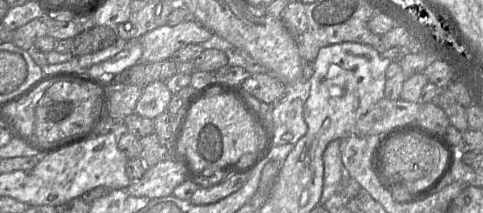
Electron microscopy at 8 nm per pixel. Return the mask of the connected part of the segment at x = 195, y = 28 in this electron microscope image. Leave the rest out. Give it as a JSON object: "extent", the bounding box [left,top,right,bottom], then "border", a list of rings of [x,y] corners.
{"extent":[140,18,213,62],"border":[[[189,18],[175,26],[160,26],[141,36],[140,40],[140,62],[158,62],[170,59],[174,52],[189,44],[211,44],[213,33]]]}

